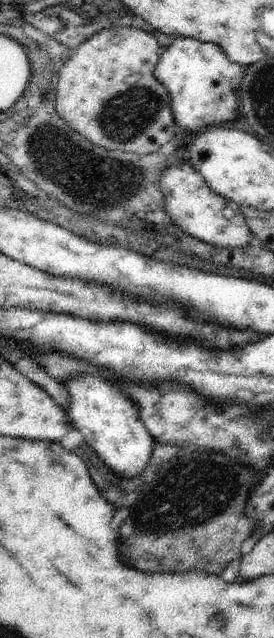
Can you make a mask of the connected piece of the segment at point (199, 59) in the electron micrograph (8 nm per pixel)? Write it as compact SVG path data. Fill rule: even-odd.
M180 36L162 51L154 74L168 89L174 121L186 133L198 134L204 127L233 125L239 118L241 99L238 89L244 79L244 68L232 63L218 45Z

